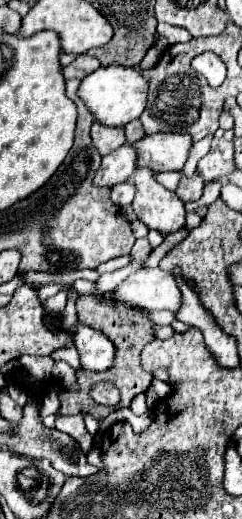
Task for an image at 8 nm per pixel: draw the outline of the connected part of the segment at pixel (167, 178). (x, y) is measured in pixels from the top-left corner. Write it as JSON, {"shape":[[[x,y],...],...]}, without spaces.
{"shape":[[[160,172],[156,174],[156,180],[168,188],[168,190],[174,190],[178,186],[178,180],[180,180],[180,172]]]}

